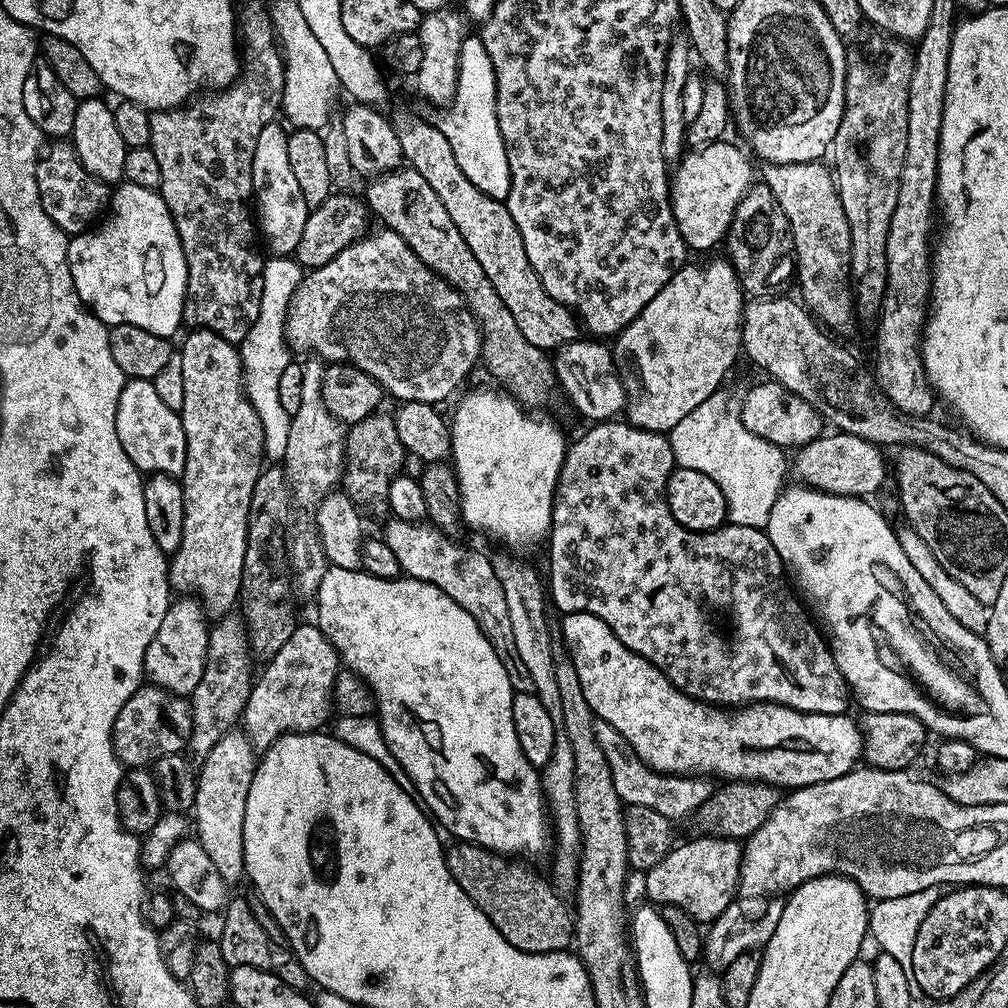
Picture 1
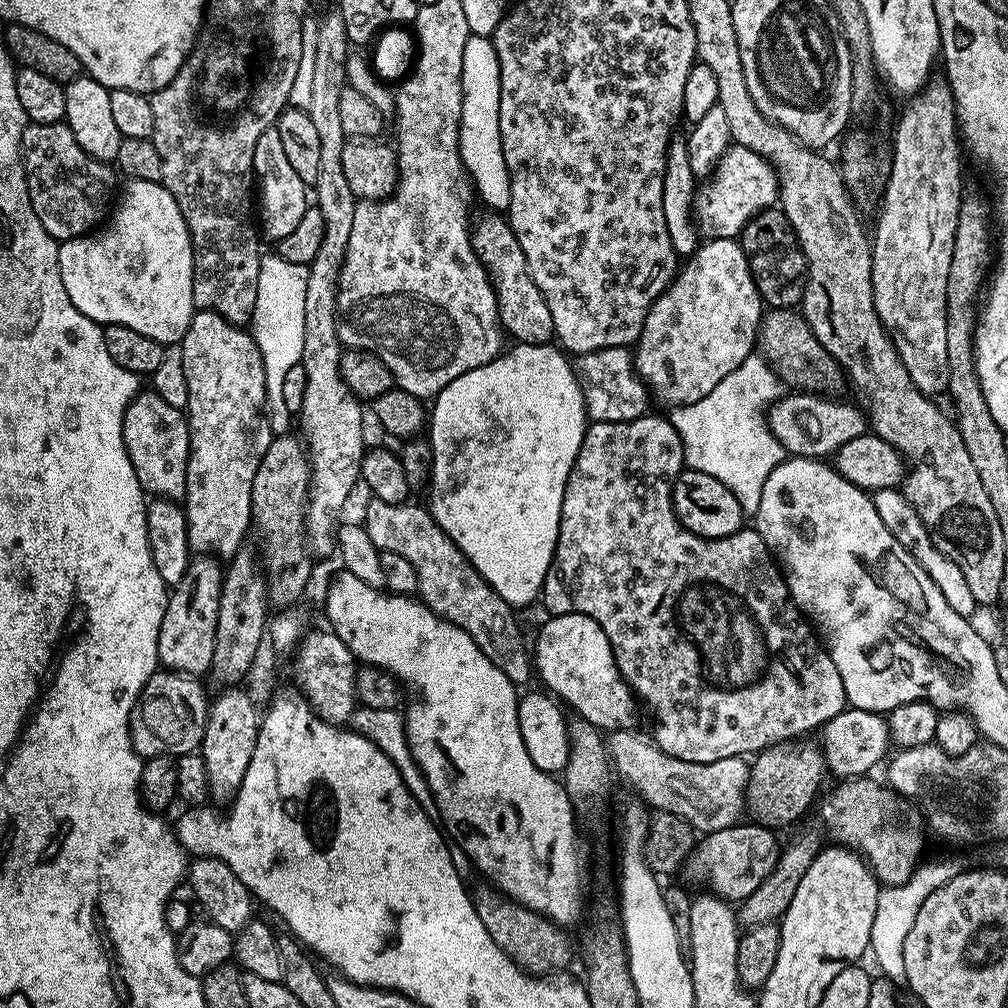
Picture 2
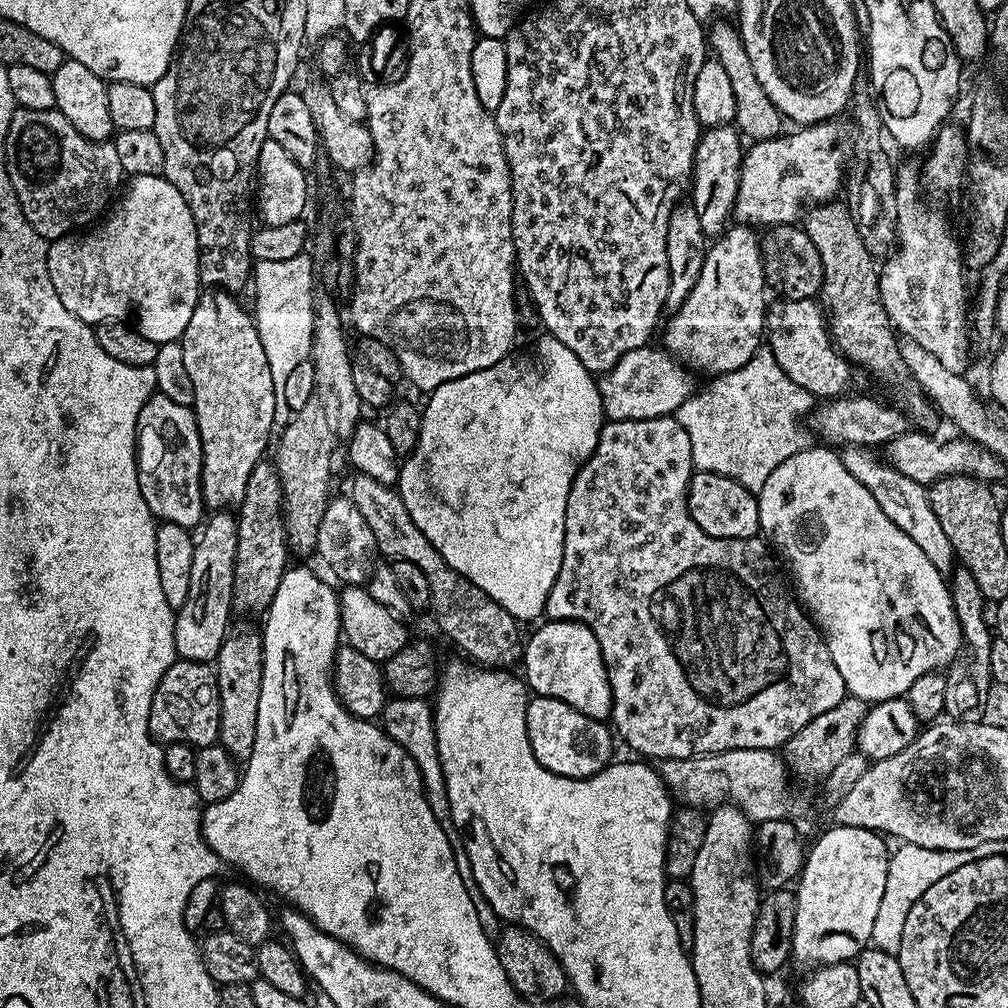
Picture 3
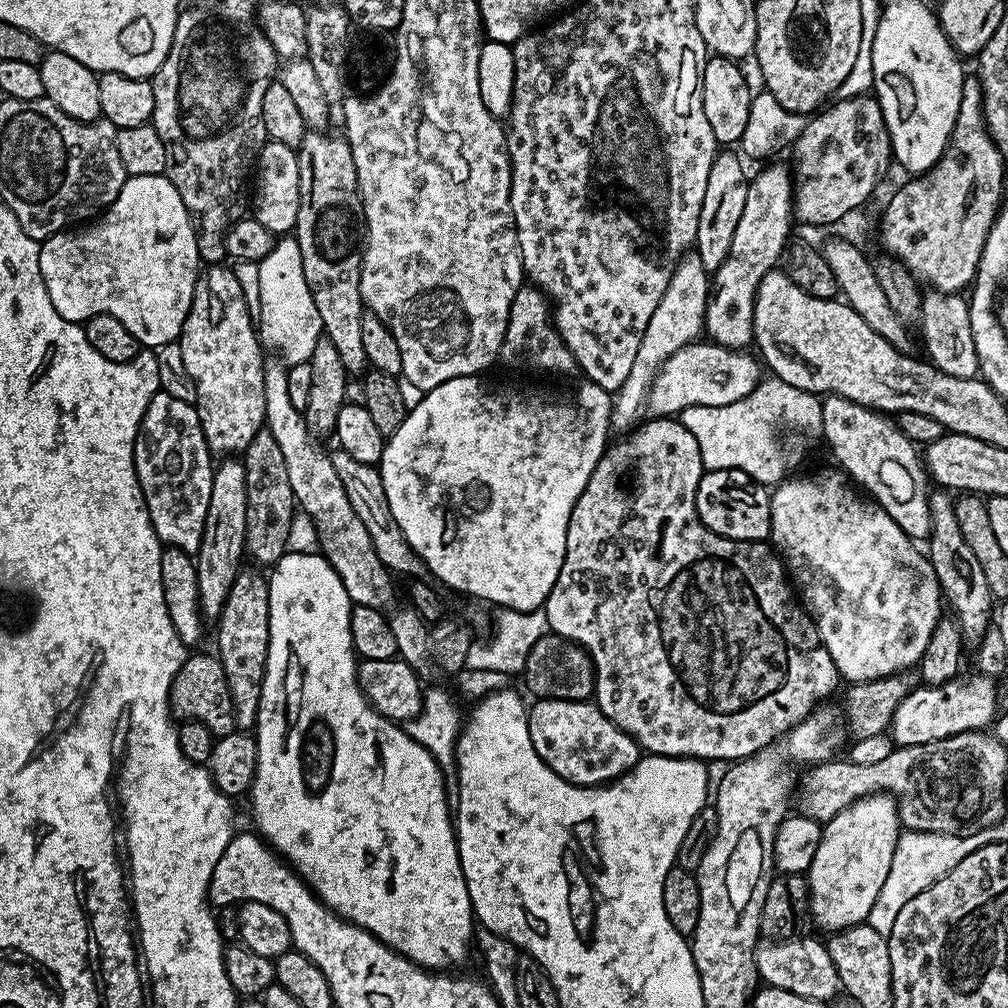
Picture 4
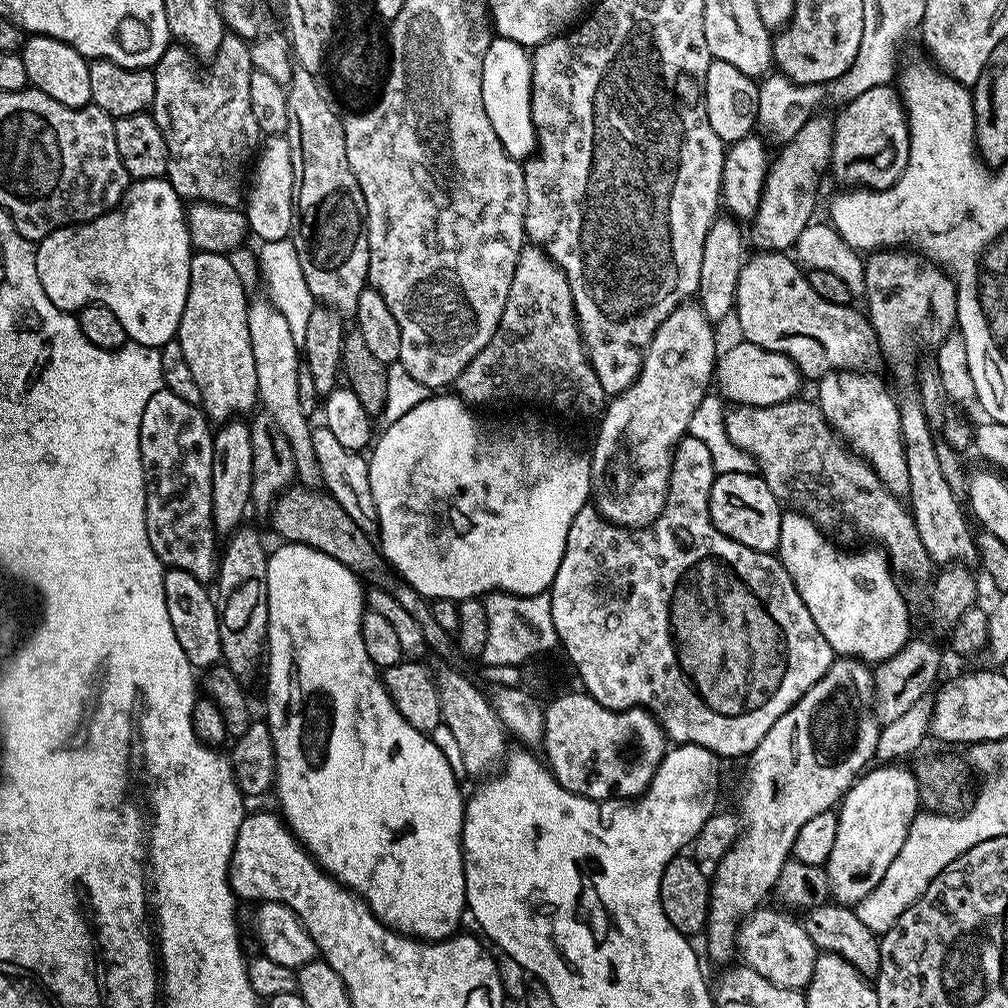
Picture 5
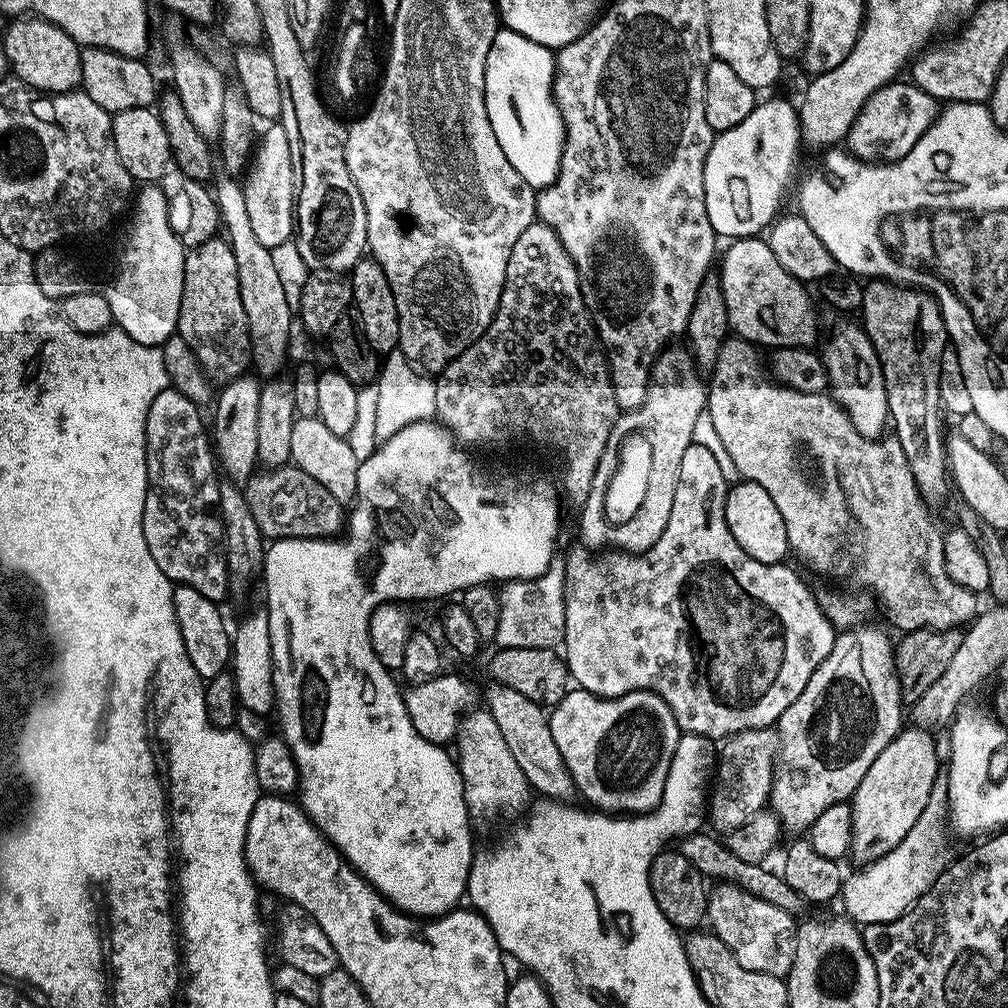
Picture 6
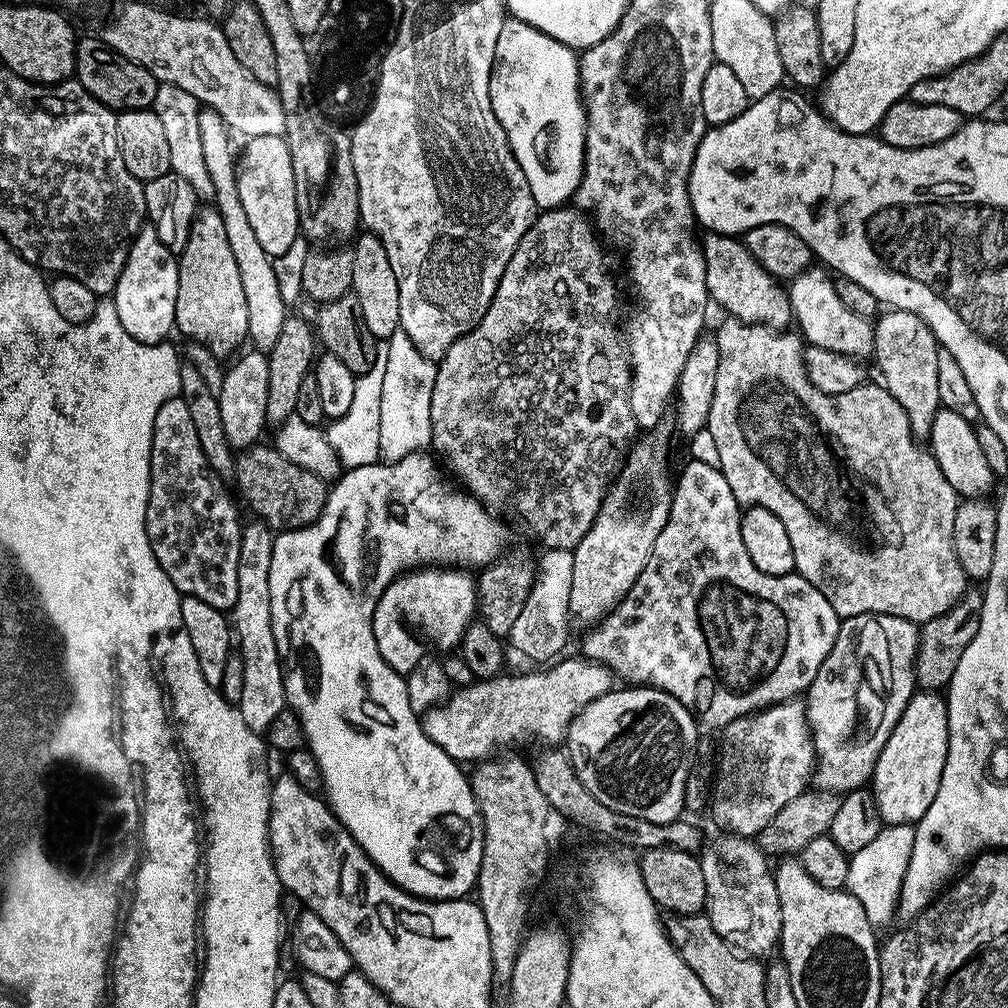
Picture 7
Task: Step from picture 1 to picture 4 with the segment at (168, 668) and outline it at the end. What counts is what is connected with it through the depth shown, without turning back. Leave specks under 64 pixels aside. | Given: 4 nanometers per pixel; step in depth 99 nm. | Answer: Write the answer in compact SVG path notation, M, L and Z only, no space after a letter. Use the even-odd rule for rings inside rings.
M224 458L224 460L215 465L212 474L212 485L210 486L210 506L206 509L206 526L204 527L204 533L202 534L202 546L194 553L194 559L196 562L196 569L198 570L198 594L200 595L200 614L204 617L205 621L215 622L220 619L222 614L222 608L226 602L228 595L230 594L230 588L234 586L234 578L241 572L242 564L240 559L245 559L246 549L244 543L246 542L246 470L244 469L244 461L240 458Z

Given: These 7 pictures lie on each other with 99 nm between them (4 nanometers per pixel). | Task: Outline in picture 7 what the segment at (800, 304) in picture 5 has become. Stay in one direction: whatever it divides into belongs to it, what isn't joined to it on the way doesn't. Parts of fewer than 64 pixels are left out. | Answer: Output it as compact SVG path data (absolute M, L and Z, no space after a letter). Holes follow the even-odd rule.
M708 232L702 240L706 262L706 286L711 303L725 308L731 319L742 324L764 324L767 328L784 330L793 323L792 307L785 285L770 275L750 254L743 239Z

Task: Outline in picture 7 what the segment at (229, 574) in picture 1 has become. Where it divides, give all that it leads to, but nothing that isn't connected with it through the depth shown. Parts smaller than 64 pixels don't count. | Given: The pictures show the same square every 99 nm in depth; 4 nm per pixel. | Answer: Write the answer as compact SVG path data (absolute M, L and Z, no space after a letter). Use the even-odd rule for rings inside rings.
M204 206L197 211L190 230L190 238L183 252L179 253L178 261L175 319L175 327L178 332L180 330L184 338L188 340L196 340L202 346L206 346L215 356L228 358L239 353L245 347L243 344L246 344L248 340L246 293L242 291L242 278L238 274L238 262L234 262L234 250L230 250L230 241L226 238L226 222L222 222L222 214L218 214L216 207Z

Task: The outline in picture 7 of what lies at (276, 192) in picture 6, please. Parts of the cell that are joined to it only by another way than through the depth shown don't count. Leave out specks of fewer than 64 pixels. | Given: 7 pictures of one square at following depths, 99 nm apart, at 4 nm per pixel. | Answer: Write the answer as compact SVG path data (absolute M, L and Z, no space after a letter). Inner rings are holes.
M274 134L253 136L245 144L248 145L245 146L244 153L239 153L236 165L238 196L242 198L242 206L246 209L246 218L250 221L250 226L253 228L262 250L266 250L268 256L280 256L290 249L296 236L301 235L290 146L284 136L275 136Z

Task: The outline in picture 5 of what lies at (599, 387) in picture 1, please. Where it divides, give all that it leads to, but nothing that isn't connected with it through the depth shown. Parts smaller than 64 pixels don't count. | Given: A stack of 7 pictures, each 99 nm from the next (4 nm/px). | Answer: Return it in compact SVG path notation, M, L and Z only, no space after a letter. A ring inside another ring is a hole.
M739 342L719 353L714 371L715 383L720 383L719 395L725 401L749 408L765 408L795 400L801 395L802 377L798 366L784 354L766 350L757 344ZM728 399L728 400L727 400Z

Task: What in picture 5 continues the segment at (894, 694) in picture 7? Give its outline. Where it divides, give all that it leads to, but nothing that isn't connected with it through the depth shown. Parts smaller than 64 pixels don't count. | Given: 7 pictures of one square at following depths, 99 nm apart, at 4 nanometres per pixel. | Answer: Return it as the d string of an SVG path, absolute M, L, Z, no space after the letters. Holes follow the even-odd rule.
M855 658L833 659L832 665L826 670L826 674L822 678L818 678L818 682L814 682L814 686L810 686L810 690L806 690L806 694L802 694L800 701L790 710L786 710L786 714L782 714L782 718L778 718L778 722L774 722L774 726L770 726L770 730L766 730L766 738L762 738L762 742L758 742L756 749L747 757L748 777L744 780L744 793L740 796L740 808L738 807L738 816L744 825L740 835L736 837L736 841L732 844L731 850L715 865L716 876L714 872L710 880L712 901L708 907L708 926L706 929L708 956L710 959L717 960L720 964L725 963L724 965L729 963L727 960L734 956L734 953L737 951L736 930L741 919L747 918L751 912L761 907L765 903L764 895L767 892L769 895L775 889L778 874L786 861L790 859L794 838L798 838L798 830L802 830L802 826L806 826L806 822L810 822L810 818L814 818L823 812L833 811L840 801L844 799L849 788L860 779L865 769L873 763L882 725L880 719L876 717L876 691L874 690L872 673L873 669L865 661Z

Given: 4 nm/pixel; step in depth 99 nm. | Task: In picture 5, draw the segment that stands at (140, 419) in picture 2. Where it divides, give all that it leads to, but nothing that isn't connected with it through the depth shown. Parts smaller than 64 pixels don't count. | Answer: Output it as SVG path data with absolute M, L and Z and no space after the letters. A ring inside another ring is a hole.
M161 390L152 395L142 410L140 423L140 461L144 467L147 496L144 501L146 534L161 564L186 570L194 578L212 582L218 576L218 533L212 517L212 438L210 421L197 405L182 402L178 394Z

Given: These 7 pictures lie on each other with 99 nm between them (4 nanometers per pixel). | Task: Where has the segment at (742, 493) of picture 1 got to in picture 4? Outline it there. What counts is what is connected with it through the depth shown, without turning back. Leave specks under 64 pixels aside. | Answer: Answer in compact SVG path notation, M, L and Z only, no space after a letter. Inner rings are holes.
M771 374L765 375L749 396L730 402L730 406L690 406L680 412L678 419L698 441L705 469L742 470L765 486L775 486L789 475L788 467L800 460L804 440L819 441L824 435L821 397L814 392L798 390L798 386L790 386L790 382L782 382L782 378ZM780 427L785 428L784 440L780 437Z

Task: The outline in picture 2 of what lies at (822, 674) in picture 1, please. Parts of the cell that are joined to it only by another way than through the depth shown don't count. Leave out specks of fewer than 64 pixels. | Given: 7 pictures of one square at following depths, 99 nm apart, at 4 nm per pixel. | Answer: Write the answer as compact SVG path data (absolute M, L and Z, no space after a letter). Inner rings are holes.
M645 414L631 422L592 422L587 425L584 441L568 475L562 498L556 553L552 556L552 565L544 579L542 604L544 600L545 613L554 616L567 612L586 614L594 618L602 630L606 630L606 638L610 638L618 670L624 675L639 703L643 707L645 704L652 715L652 739L663 752L674 758L682 758L682 762L705 764L718 762L722 758L747 757L748 752L759 754L772 744L803 737L808 734L804 732L812 732L816 727L817 731L846 707L838 666L834 666L821 637L793 602L784 581L784 573L780 571L759 532L741 530L717 540L707 540L705 536L696 536L680 525L680 519L672 509L672 483L685 467L682 438L678 430L674 430L671 419L664 417L663 420L660 416L652 415Z

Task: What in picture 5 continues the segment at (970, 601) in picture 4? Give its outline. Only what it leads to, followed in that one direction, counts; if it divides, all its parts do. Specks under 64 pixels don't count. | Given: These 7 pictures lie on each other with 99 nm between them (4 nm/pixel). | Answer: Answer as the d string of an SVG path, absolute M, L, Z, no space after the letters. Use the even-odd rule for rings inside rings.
M915 395L904 398L902 396L898 406L903 446L906 450L907 470L911 480L908 495L910 511L918 527L918 534L921 535L922 544L935 565L947 566L955 562L975 563L979 557L979 551L976 548L974 532L971 532L968 526L966 520L968 516L963 503L954 496L941 473L936 455L937 439L925 416L924 406Z

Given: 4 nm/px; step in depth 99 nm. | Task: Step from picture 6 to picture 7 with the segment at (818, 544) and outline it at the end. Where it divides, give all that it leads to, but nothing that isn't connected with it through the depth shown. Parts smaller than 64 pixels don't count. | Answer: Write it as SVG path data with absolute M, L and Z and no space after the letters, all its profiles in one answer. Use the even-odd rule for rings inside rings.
M724 318L720 329L714 333L714 339L718 346L718 379L714 382L714 402L710 402L706 431L718 446L719 470L726 482L730 482L730 490L734 490L734 498L741 506L770 510L770 514L775 514L782 526L786 526L790 546L794 549L795 575L804 576L806 582L823 594L842 618L877 612L906 618L919 626L930 618L938 618L949 612L970 584L962 570L962 562L958 562L958 554L954 554L954 514L958 497L954 486L946 482L946 474L942 474L931 451L913 436L910 419L893 395L879 383L871 382L859 384L854 390L846 390L846 394L822 394L822 390L818 390L818 386L814 386L806 374L805 341L792 330L767 328L764 324L742 324L738 320Z

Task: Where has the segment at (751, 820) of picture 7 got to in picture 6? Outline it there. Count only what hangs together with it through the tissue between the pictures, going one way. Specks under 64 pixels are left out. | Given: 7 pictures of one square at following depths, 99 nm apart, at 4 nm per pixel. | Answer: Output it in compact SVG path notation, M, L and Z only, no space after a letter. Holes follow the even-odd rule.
M772 728L739 732L719 745L714 783L710 788L710 824L717 833L738 830L738 826L765 811L772 795L772 776L776 773L777 759L778 736Z

